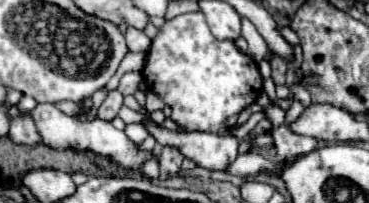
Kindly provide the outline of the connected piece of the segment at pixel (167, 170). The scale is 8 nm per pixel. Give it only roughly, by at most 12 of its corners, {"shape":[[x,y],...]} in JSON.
{"shape":[[171,147],[161,149],[161,179],[175,177],[183,155]]}

